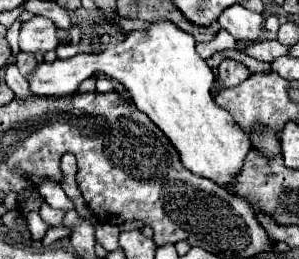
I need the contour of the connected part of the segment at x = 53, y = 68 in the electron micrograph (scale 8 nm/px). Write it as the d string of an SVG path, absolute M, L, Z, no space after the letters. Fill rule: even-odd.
M157 21L151 23L147 31L127 33L121 43L115 43L103 53L79 53L51 63L37 63L27 81L33 95L63 97L73 95L81 81L95 73L105 73L125 85L137 109L149 115L149 119L173 143L185 169L227 189L237 183L237 175L241 173L245 157L251 151L251 141L249 135L233 123L229 111L213 101L211 85L215 75L197 55L195 39L189 33L177 29L169 21Z

